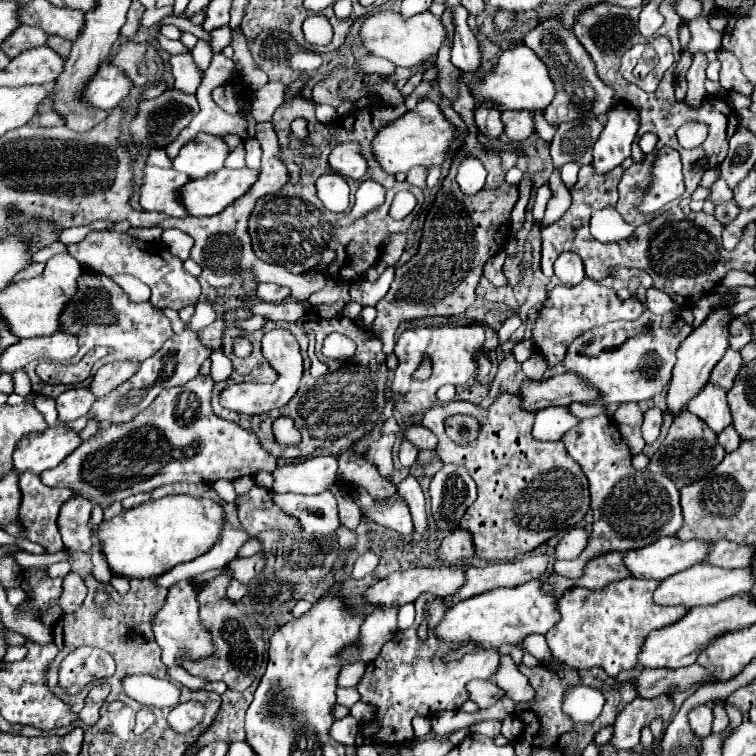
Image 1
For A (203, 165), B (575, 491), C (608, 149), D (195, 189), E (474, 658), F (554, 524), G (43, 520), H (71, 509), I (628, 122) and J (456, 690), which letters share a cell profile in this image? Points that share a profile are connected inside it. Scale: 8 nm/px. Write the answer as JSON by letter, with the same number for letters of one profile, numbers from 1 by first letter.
{"A":1,"B":2,"C":3,"D":4,"E":5,"F":2,"G":6,"H":7,"I":3,"J":5}

